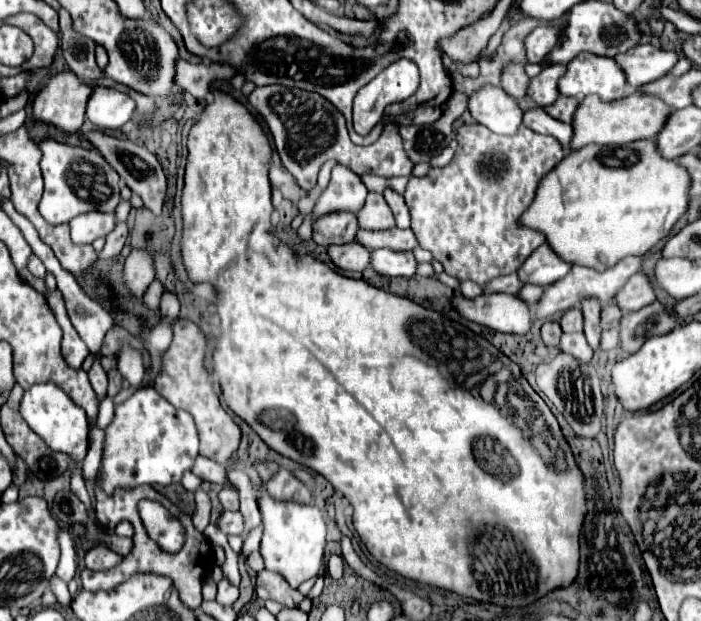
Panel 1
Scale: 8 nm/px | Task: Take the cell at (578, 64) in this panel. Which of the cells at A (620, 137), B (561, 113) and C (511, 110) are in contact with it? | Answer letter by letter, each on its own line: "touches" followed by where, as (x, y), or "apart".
A: touches (601, 99)
B: touches (569, 96)
C: apart

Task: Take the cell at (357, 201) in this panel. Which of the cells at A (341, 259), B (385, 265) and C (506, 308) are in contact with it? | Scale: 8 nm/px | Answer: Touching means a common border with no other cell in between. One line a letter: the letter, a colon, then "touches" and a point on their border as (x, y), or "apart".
A: apart
B: apart
C: apart

